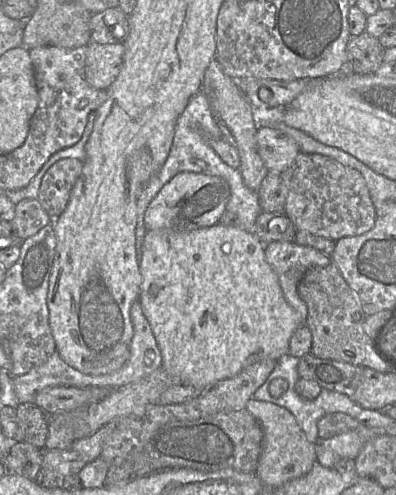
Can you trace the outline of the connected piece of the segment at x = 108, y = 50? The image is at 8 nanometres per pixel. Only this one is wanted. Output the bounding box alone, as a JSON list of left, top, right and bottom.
[84,42,124,90]

